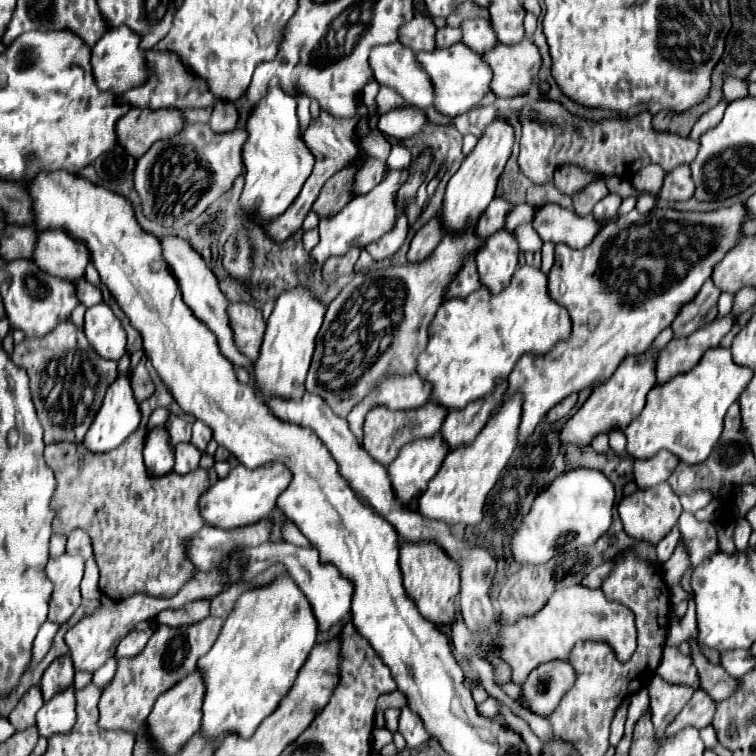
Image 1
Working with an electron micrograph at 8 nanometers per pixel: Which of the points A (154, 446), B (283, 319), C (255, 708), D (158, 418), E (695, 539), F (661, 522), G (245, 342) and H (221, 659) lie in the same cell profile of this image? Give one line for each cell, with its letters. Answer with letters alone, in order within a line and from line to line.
A
B
C H
D
E
F
G

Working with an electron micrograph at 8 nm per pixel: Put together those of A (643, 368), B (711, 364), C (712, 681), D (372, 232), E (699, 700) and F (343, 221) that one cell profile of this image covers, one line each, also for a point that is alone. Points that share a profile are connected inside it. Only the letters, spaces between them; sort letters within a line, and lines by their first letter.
A
B
C
D F
E

